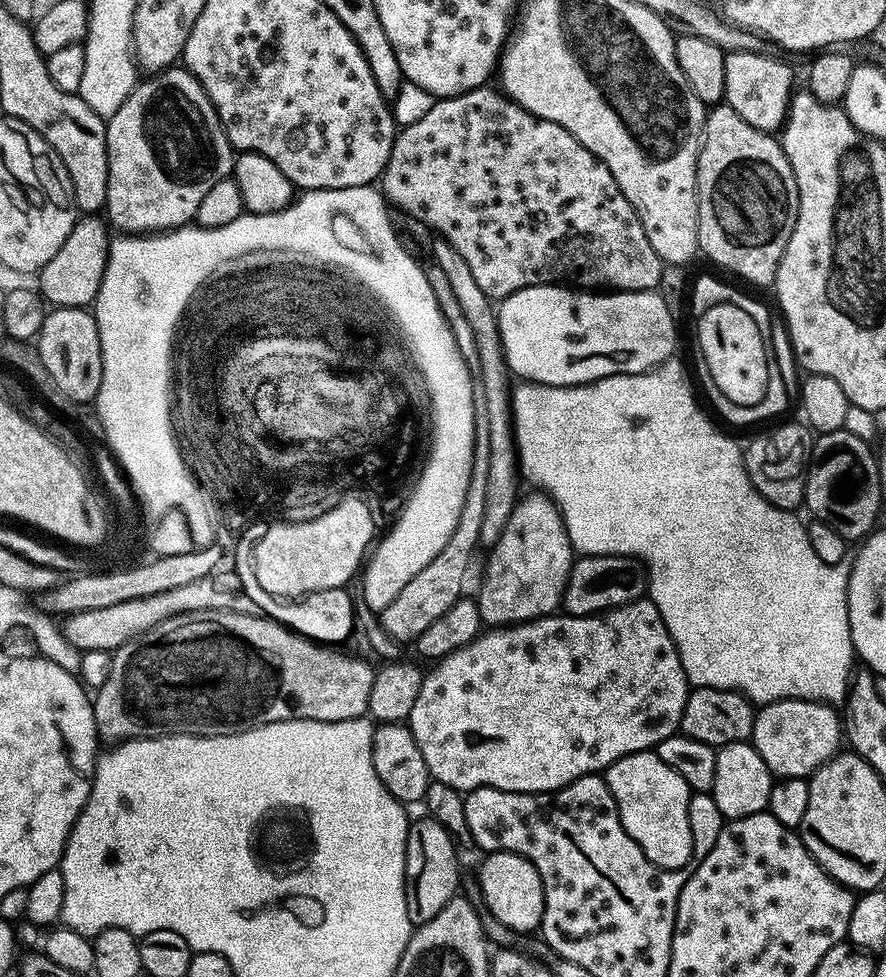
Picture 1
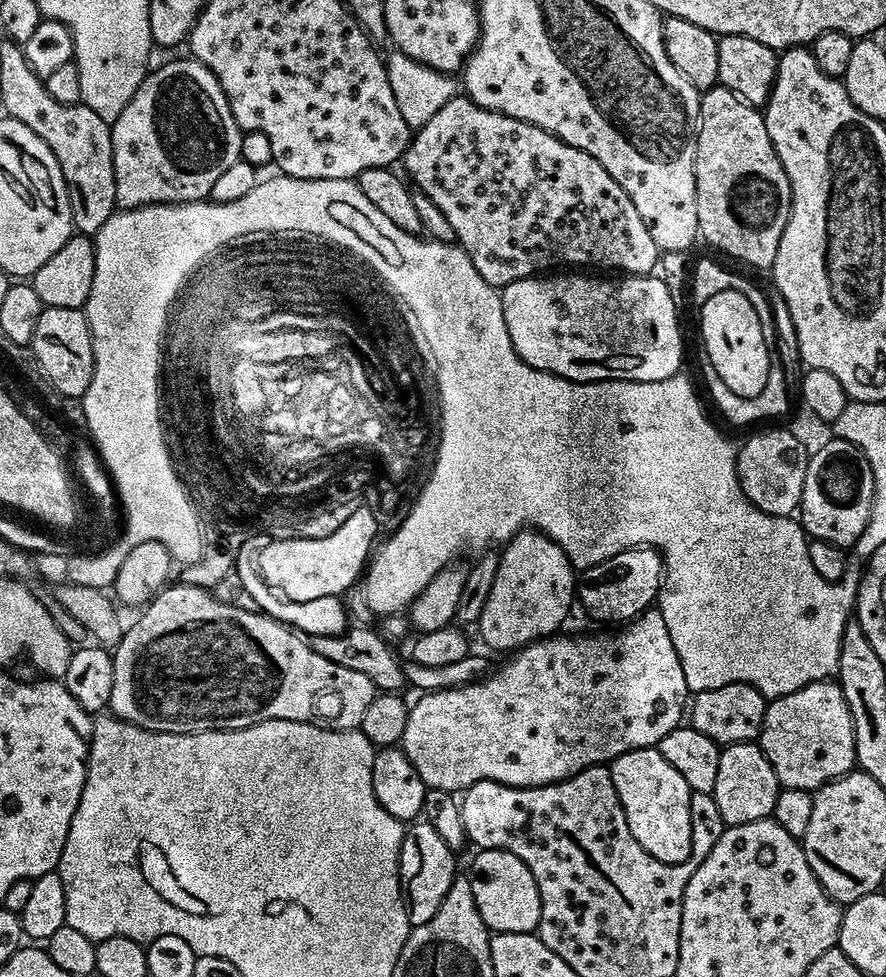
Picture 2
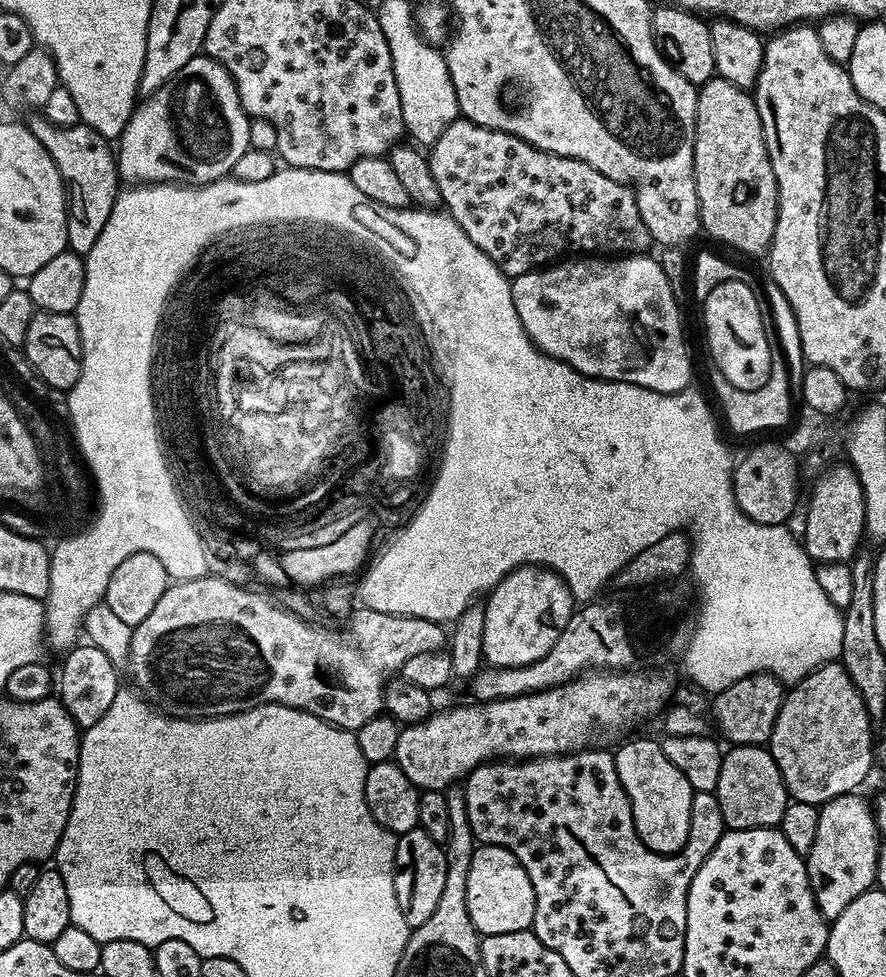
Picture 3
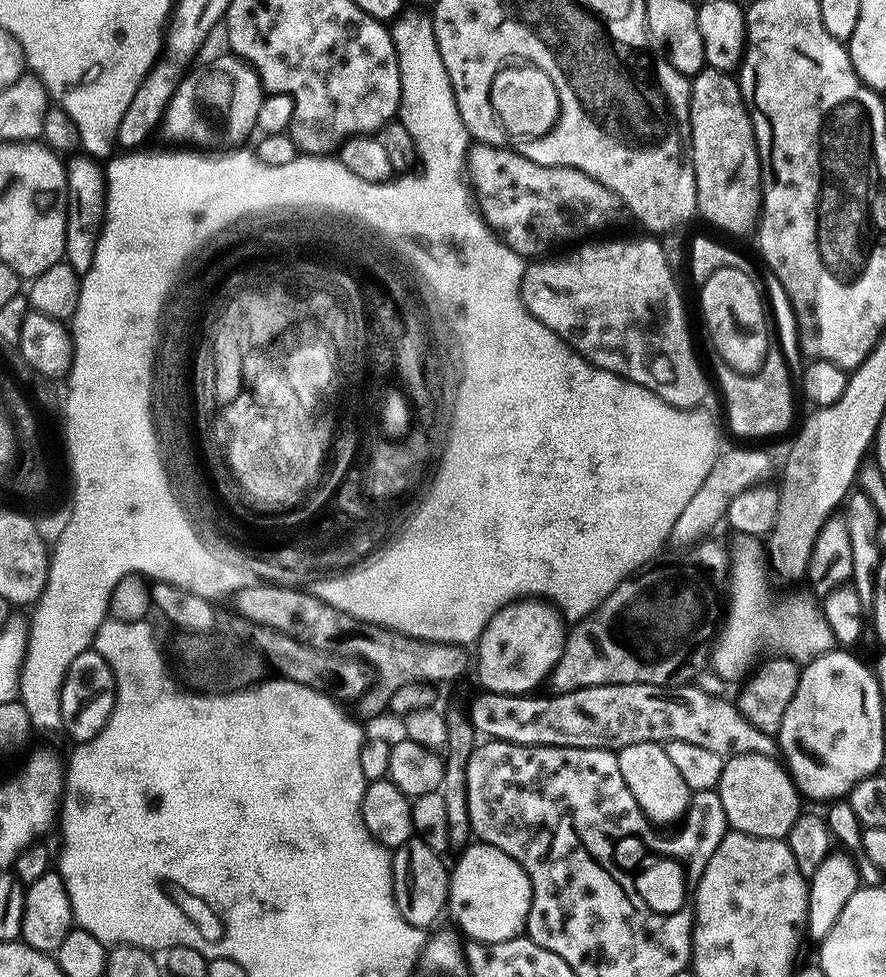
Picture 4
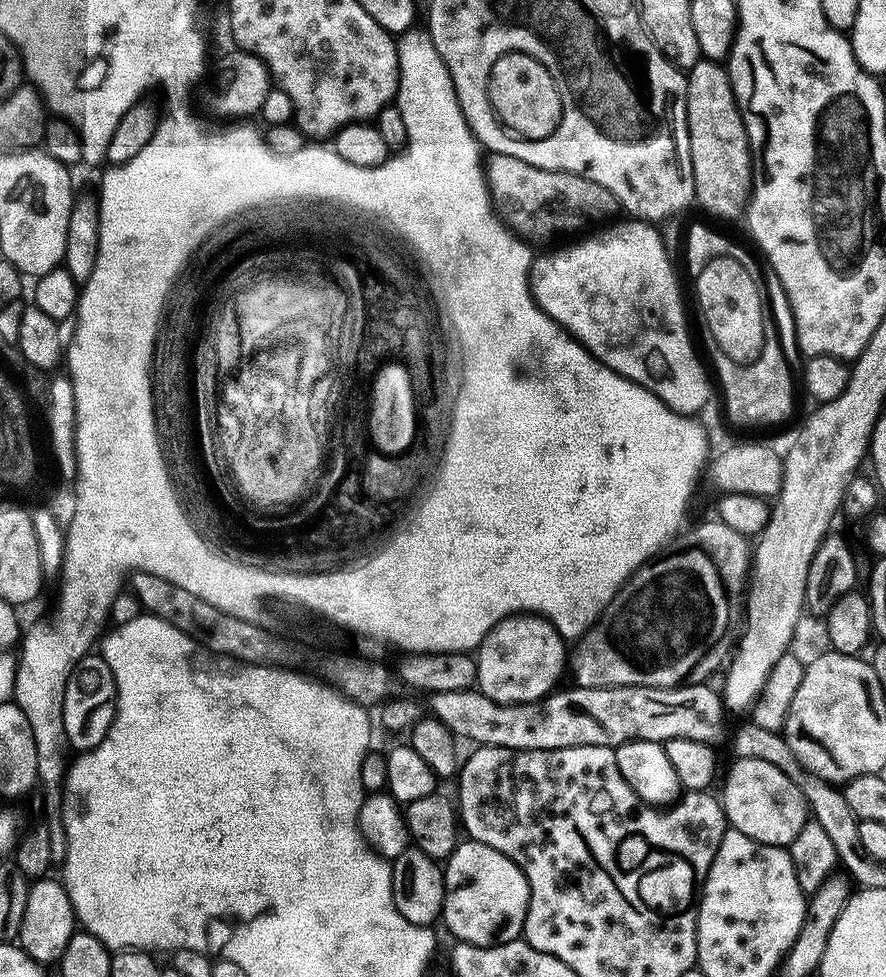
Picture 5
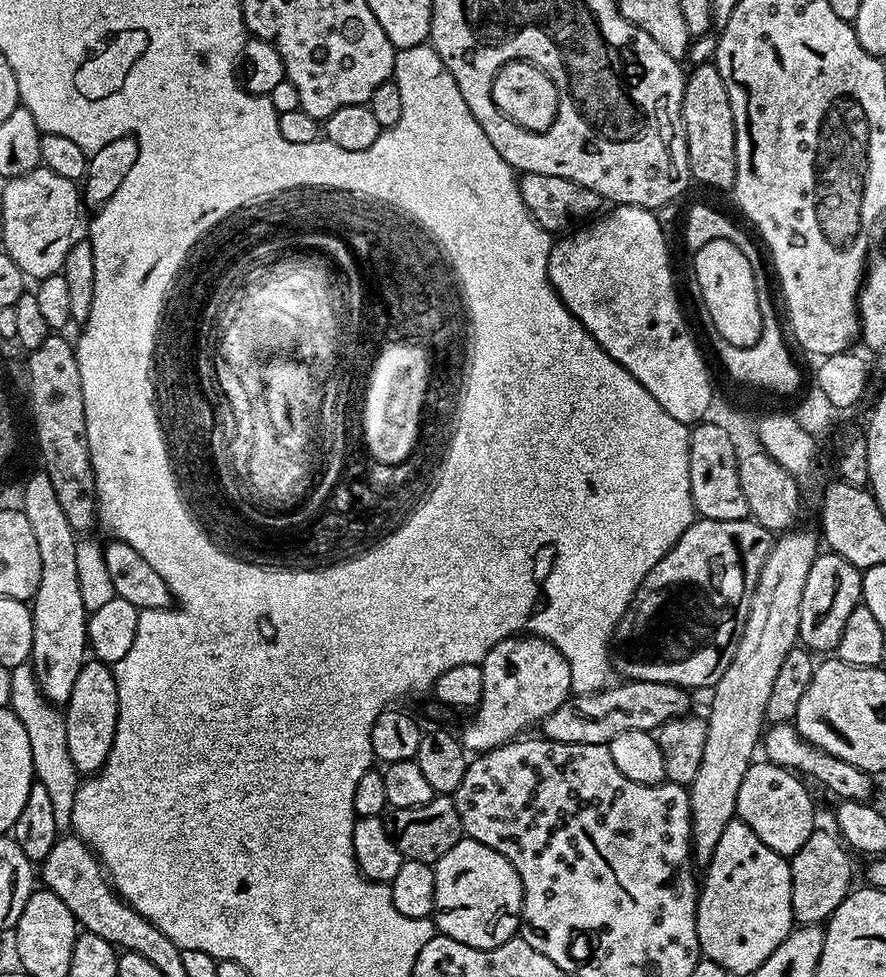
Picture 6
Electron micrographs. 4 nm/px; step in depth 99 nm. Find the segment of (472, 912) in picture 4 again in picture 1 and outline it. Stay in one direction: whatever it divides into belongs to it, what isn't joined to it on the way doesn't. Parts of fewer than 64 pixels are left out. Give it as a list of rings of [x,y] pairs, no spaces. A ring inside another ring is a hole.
[[[490,852],[480,864],[480,896],[487,915],[498,918],[513,934],[539,929],[544,913],[544,887],[532,863],[513,852]]]

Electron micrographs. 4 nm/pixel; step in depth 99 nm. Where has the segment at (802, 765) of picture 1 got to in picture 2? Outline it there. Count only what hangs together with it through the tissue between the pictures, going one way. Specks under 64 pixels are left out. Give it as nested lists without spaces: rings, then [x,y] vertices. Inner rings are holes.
[[[832,678],[807,684],[802,690],[794,690],[794,694],[771,701],[758,743],[781,788],[815,793],[829,780],[836,780],[856,768],[850,706],[846,706],[844,692]]]

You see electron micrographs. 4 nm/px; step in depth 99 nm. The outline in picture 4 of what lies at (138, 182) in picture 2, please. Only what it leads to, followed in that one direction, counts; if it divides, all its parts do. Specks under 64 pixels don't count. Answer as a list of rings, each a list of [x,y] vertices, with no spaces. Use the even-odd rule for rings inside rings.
[[[231,54],[216,56],[213,60],[206,61],[205,64],[198,64],[189,67],[185,71],[174,90],[174,94],[168,99],[168,104],[164,107],[164,115],[162,117],[164,132],[176,143],[173,144],[176,146],[191,146],[196,150],[239,149],[243,145],[240,143],[248,135],[253,135],[256,126],[256,119],[258,118],[258,110],[260,109],[260,101],[262,99],[260,80],[256,77],[256,72],[249,64],[245,64],[240,57]]]

